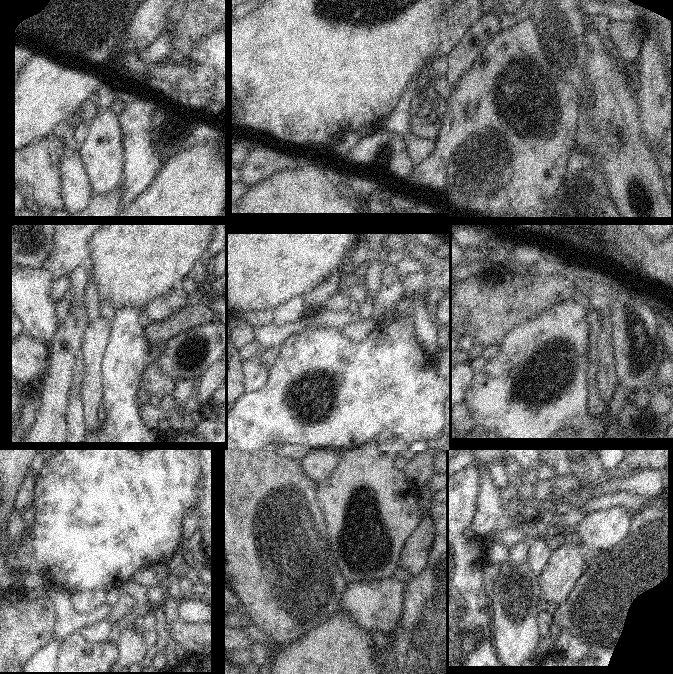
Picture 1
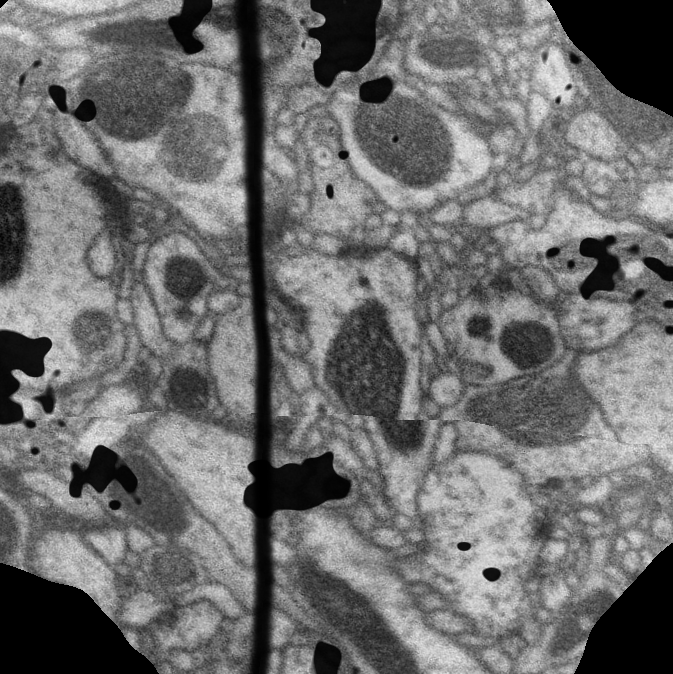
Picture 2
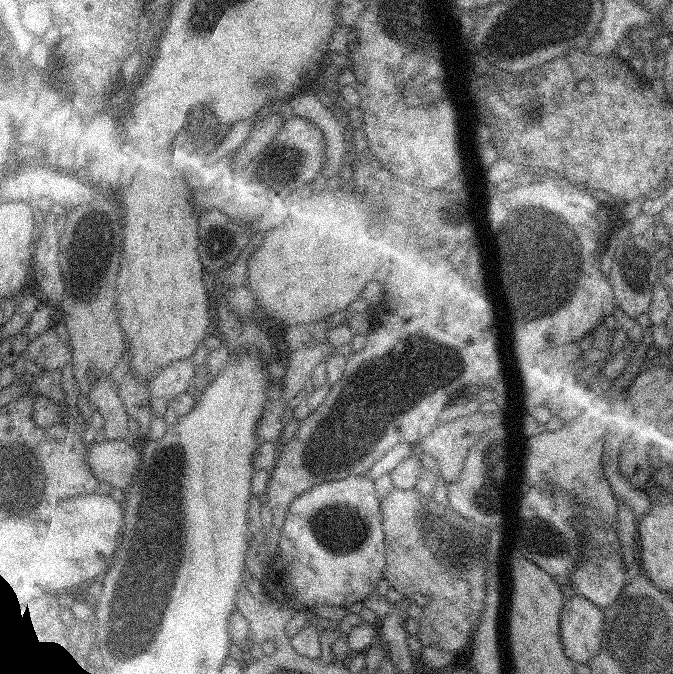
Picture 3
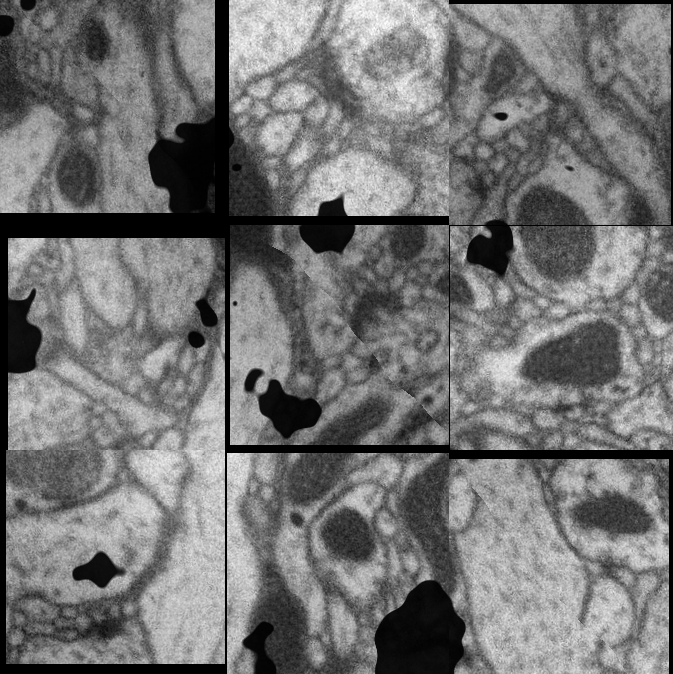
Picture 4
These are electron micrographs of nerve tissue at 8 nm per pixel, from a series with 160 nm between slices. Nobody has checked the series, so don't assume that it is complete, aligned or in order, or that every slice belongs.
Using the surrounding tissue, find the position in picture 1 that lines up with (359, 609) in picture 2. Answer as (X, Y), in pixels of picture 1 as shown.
(87, 394)

